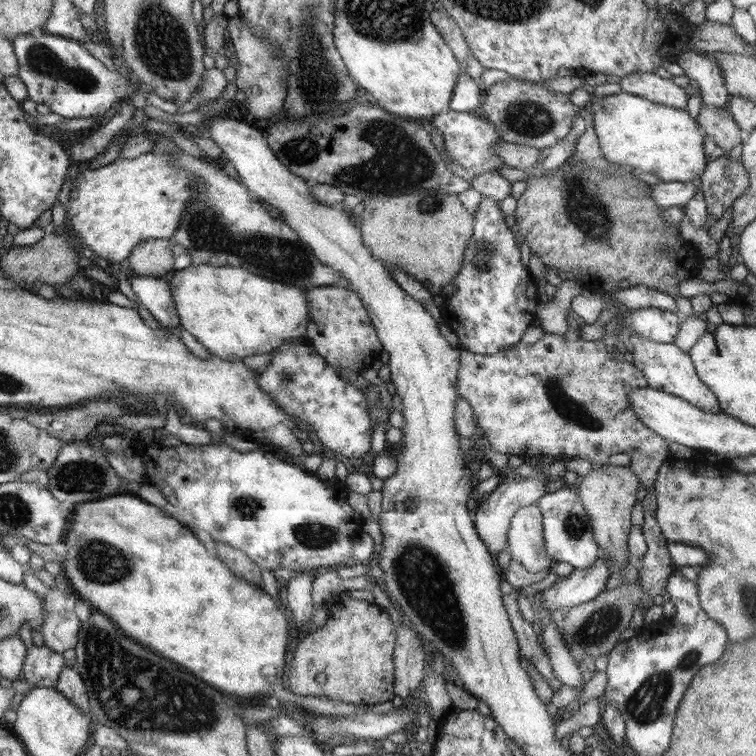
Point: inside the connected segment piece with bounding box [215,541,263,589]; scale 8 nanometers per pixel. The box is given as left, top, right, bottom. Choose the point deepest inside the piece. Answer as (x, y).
(239, 563)

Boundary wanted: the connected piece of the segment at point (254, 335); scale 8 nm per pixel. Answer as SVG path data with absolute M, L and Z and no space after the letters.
M208 264L174 271L168 280L179 315L179 328L187 330L222 360L236 361L271 353L287 340L306 336L310 322L308 290L256 276L244 268Z

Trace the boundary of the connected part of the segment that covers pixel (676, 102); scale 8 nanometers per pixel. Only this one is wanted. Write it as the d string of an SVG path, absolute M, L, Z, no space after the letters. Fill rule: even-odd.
M636 72L621 79L619 84L624 92L634 93L670 108L686 108L688 94L684 92L684 88L676 86L672 79L662 78L650 72Z

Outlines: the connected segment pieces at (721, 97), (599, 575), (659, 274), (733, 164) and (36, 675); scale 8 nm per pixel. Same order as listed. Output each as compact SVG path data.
M694 50L681 52L675 60L684 70L685 75L697 80L702 105L725 107L730 102L731 93L724 84L721 68L715 60Z
M600 558L595 566L585 570L574 569L571 574L561 577L556 583L541 592L546 610L554 612L557 608L572 608L592 600L605 590L606 580L612 574L608 560Z
M571 154L567 162L546 175L532 179L528 177L528 185L517 199L517 208L513 213L516 225L528 247L544 265L574 274L579 284L580 278L586 279L588 276L590 280L613 284L614 289L611 290L614 291L642 284L678 298L680 293L676 286L694 274L696 258L688 258L690 246L682 242L678 224L668 223L664 219L664 209L660 209L649 196L650 185L636 178L632 168L624 164L613 165L619 168L617 174L604 174L593 166L581 164L581 160Z
M727 154L708 163L698 179L705 196L707 213L716 219L722 218L749 185L748 173L742 161L730 160Z
M45 644L28 648L23 664L23 678L35 687L56 688L59 676L66 668L62 653L54 652Z

